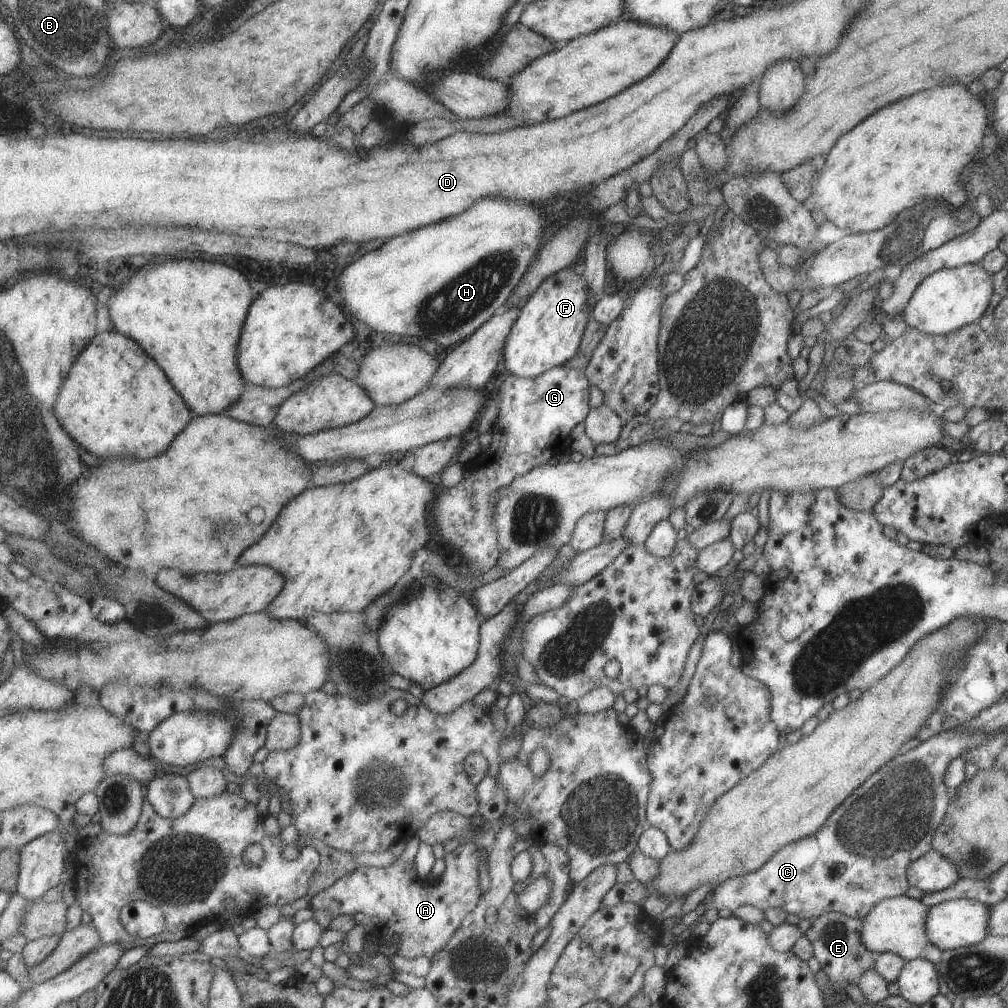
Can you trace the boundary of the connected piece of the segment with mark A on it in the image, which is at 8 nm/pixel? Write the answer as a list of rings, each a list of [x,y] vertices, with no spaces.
[[[417,835],[407,840],[403,853],[388,867],[359,866],[333,886],[314,894],[310,899],[310,908],[314,911],[329,911],[334,917],[342,914],[352,916],[355,926],[361,925],[380,941],[383,938],[395,938],[398,942],[397,954],[403,958],[426,956],[432,964],[448,946],[464,916],[480,900],[480,850],[474,842],[457,845],[443,858],[444,873],[433,882],[428,882],[419,877],[413,863],[419,852],[419,842],[422,840]]]

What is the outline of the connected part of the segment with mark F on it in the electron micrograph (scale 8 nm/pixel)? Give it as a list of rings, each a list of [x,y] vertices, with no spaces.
[[[573,265],[563,267],[559,272],[555,272],[555,274],[543,279],[526,300],[524,306],[520,308],[511,334],[508,336],[504,350],[504,366],[507,372],[516,377],[536,377],[550,368],[559,367],[564,362],[567,362],[577,352],[589,316],[588,286],[579,269],[574,269]]]

